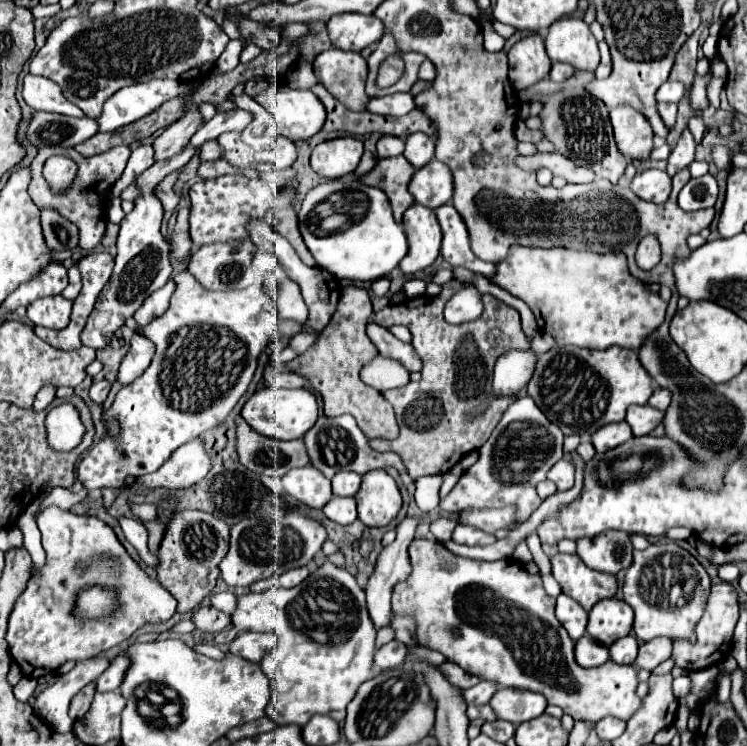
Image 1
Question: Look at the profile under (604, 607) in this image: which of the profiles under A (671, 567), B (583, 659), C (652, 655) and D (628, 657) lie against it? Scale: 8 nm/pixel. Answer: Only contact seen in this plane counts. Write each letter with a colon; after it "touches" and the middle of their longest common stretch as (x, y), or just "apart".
A: touches (632, 610)
B: touches (597, 640)
C: apart
D: touches (618, 638)

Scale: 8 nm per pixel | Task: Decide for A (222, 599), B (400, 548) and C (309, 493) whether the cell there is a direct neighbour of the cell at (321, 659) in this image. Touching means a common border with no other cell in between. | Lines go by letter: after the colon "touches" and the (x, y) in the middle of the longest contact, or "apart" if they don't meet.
A: touches (235, 604)
B: touches (368, 610)
C: apart

